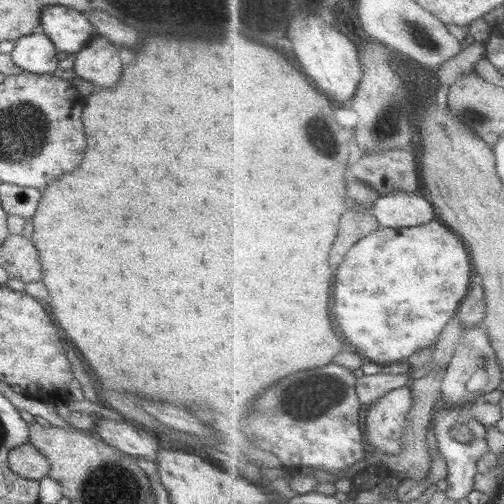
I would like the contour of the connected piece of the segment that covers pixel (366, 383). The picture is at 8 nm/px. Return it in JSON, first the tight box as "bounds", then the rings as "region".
{"bounds":[358,373,415,405],"region":[[[377,373],[374,375],[361,374],[358,381],[358,394],[361,401],[366,405],[374,404],[384,398],[392,390],[412,386],[415,380],[409,373],[394,375],[388,373]]]}

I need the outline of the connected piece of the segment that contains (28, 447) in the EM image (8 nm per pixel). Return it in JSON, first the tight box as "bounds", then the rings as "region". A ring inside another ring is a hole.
{"bounds":[7,442,51,481],"region":[[[30,442],[10,450],[7,459],[10,468],[22,478],[39,481],[49,476],[51,464]]]}

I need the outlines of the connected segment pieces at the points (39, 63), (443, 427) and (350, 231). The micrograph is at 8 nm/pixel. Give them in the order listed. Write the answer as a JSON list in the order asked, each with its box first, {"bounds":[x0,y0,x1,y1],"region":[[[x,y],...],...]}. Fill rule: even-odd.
[{"bounds":[12,31,58,74],"region":[[[36,31],[15,40],[12,60],[26,72],[51,74],[58,68],[58,50],[43,32]]]},{"bounds":[436,405,490,500],"region":[[[459,405],[451,407],[448,414],[438,420],[436,424],[436,434],[441,443],[441,452],[443,457],[449,464],[449,488],[447,490],[448,496],[452,500],[462,500],[468,498],[474,491],[476,491],[476,481],[478,473],[480,472],[480,462],[483,456],[490,450],[489,434],[490,428],[486,427],[485,423],[480,423],[472,413],[464,413],[465,406]],[[460,423],[465,423],[470,426],[476,436],[472,440],[468,440],[466,444],[462,444],[454,438],[452,432],[454,427]]]},{"bounds":[330,210,380,270],"region":[[[368,210],[368,214],[364,214],[364,212],[346,214],[346,218],[342,222],[342,234],[340,234],[340,238],[334,246],[334,254],[330,258],[334,270],[338,270],[338,266],[346,260],[346,254],[350,252],[352,246],[356,246],[362,238],[370,236],[372,232],[376,232],[380,228],[379,218],[374,215],[372,210]]]}]

